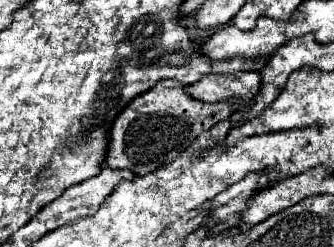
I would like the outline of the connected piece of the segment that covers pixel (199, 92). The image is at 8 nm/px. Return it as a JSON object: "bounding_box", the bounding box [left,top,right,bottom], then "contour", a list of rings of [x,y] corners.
{"bounding_box":[184,72,258,102],"contour":[[[238,72],[238,74],[206,74],[202,80],[184,86],[184,90],[204,102],[230,100],[228,96],[250,96],[258,88],[258,72]]]}

